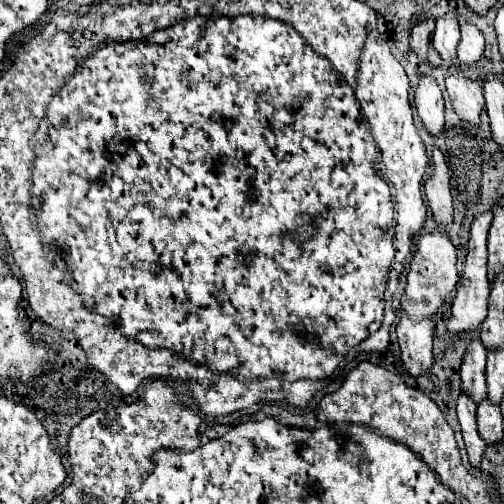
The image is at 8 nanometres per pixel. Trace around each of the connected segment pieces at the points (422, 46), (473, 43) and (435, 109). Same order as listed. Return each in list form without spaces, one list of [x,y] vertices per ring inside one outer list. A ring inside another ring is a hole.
[[[424,20],[418,22],[418,26],[414,26],[412,36],[410,36],[410,46],[414,48],[414,52],[422,58],[428,60],[430,64],[440,64],[440,54],[434,50],[432,46],[432,30],[434,30],[434,20]]]
[[[464,18],[460,20],[460,30],[462,38],[458,44],[458,60],[460,64],[472,64],[484,52],[484,36],[474,24],[468,24]]]
[[[420,76],[414,92],[414,106],[430,134],[440,134],[444,130],[444,98],[438,82],[432,76]]]

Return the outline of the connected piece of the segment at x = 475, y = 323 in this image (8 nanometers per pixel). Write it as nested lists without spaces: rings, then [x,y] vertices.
[[[480,212],[474,216],[472,224],[470,224],[470,240],[468,240],[468,254],[466,254],[466,262],[464,262],[464,274],[460,278],[458,284],[458,292],[456,298],[452,302],[452,318],[448,320],[448,332],[456,334],[462,330],[476,330],[480,326],[480,322],[484,320],[486,308],[488,308],[488,290],[490,290],[490,282],[486,276],[486,238],[488,238],[488,228],[492,222],[492,214],[490,212]]]

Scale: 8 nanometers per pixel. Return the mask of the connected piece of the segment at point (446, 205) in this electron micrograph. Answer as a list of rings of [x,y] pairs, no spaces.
[[[432,148],[432,174],[424,182],[428,204],[434,212],[434,218],[438,224],[450,224],[452,222],[452,194],[450,194],[450,178],[448,178],[448,166],[444,162],[444,156],[440,148]]]

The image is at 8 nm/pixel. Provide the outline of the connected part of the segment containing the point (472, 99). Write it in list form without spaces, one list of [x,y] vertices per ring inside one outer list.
[[[450,70],[446,76],[446,90],[460,120],[478,124],[480,112],[484,110],[484,94],[480,82],[468,78],[462,70]]]

